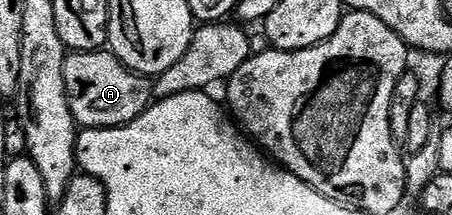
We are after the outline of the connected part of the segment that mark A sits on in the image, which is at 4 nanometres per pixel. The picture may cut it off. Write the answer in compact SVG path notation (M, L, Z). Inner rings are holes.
M72 51L64 58L64 78L70 111L84 129L117 129L148 110L154 101L149 78L127 69L110 51Z

